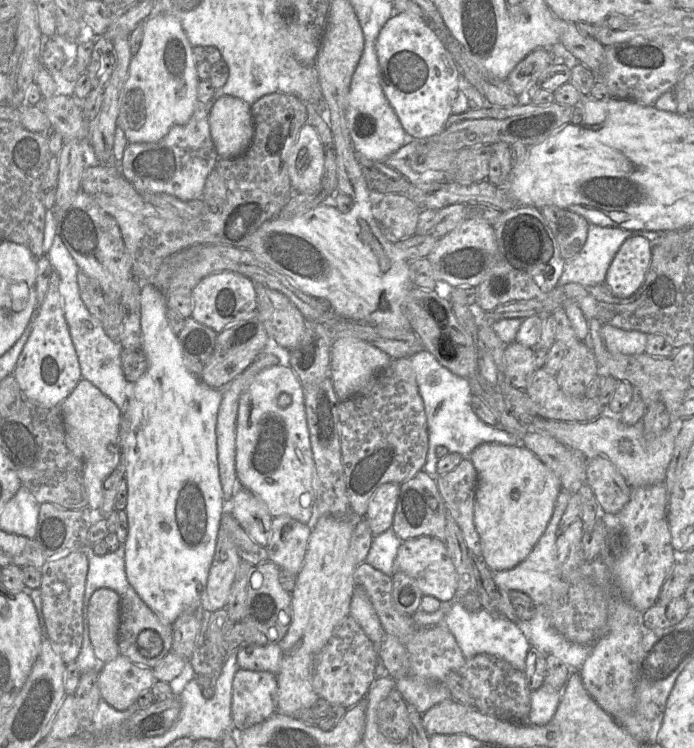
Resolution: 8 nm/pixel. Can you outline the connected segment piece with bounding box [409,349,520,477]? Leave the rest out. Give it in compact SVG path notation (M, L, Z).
M426 349L409 357L416 375L419 393L424 403L428 428L428 453L423 470L432 476L437 475L436 447L444 446L450 453L461 454L469 458L472 451L483 443L516 445L520 441L500 426L485 424L472 410L473 392L469 380L453 374L439 364L433 354Z

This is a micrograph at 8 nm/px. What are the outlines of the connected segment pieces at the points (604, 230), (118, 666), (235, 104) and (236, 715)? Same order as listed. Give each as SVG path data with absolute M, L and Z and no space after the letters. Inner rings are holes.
M590 223L587 240L584 246L575 256L566 259L558 285L564 285L571 282L588 286L605 283L609 265L622 243L628 237L632 235L641 235L650 241L653 241L664 232L666 231L627 230L619 227L606 227Z
M118 655L100 664L98 685L101 699L117 710L132 707L144 690L150 690L156 679L152 668L142 667Z
M230 95L215 101L209 111L209 126L219 158L233 158L242 154L254 134L250 106Z
M239 668L232 684L232 720L236 731L263 722L277 712L277 675Z

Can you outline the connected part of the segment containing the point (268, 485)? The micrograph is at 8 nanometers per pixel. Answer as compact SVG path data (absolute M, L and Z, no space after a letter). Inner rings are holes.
M277 364L263 369L254 376L248 387L242 392L239 397L238 413L237 413L237 426L236 426L236 474L239 484L256 494L267 506L272 517L287 515L295 520L298 520L304 524L312 525L315 520L315 504L316 493L314 491L314 472L315 463L313 459L313 453L310 444L309 429L306 420L306 411L304 404L305 393L301 382L299 381L295 372L290 366L282 366ZM281 393L288 393L291 395L292 402L289 406L282 408L278 405L278 396Z

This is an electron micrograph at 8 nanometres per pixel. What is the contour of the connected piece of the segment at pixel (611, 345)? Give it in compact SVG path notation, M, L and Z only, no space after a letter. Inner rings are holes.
M603 324L601 334L605 347L610 353L630 355L645 352L648 334L644 332Z

